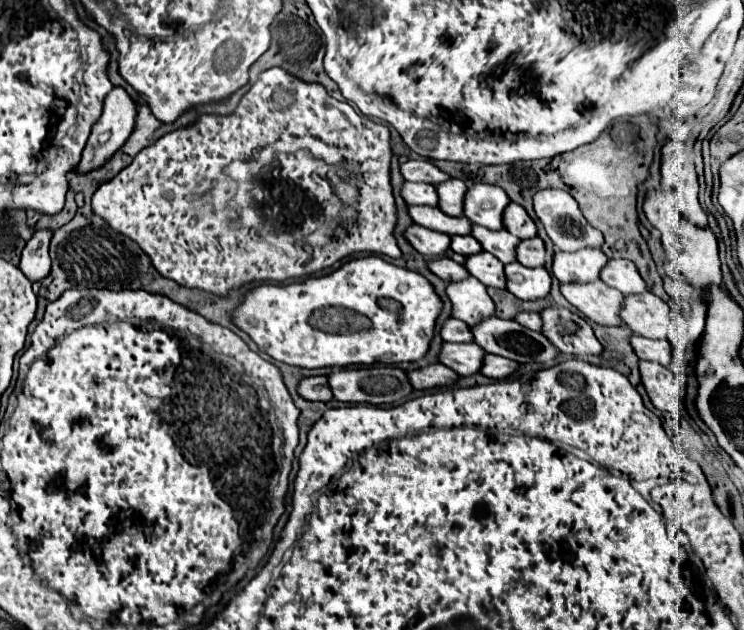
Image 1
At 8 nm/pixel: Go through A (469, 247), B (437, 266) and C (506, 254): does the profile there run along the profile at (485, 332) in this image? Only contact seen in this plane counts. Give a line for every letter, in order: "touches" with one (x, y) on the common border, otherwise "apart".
A: apart
B: apart
C: apart

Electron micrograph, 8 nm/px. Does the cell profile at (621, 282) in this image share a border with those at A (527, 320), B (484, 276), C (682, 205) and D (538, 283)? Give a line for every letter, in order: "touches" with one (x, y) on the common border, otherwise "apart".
A: apart
B: apart
C: apart
D: apart

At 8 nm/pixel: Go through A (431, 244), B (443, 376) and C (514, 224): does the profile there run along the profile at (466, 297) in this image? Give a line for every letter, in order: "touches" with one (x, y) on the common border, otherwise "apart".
A: apart
B: apart
C: apart

